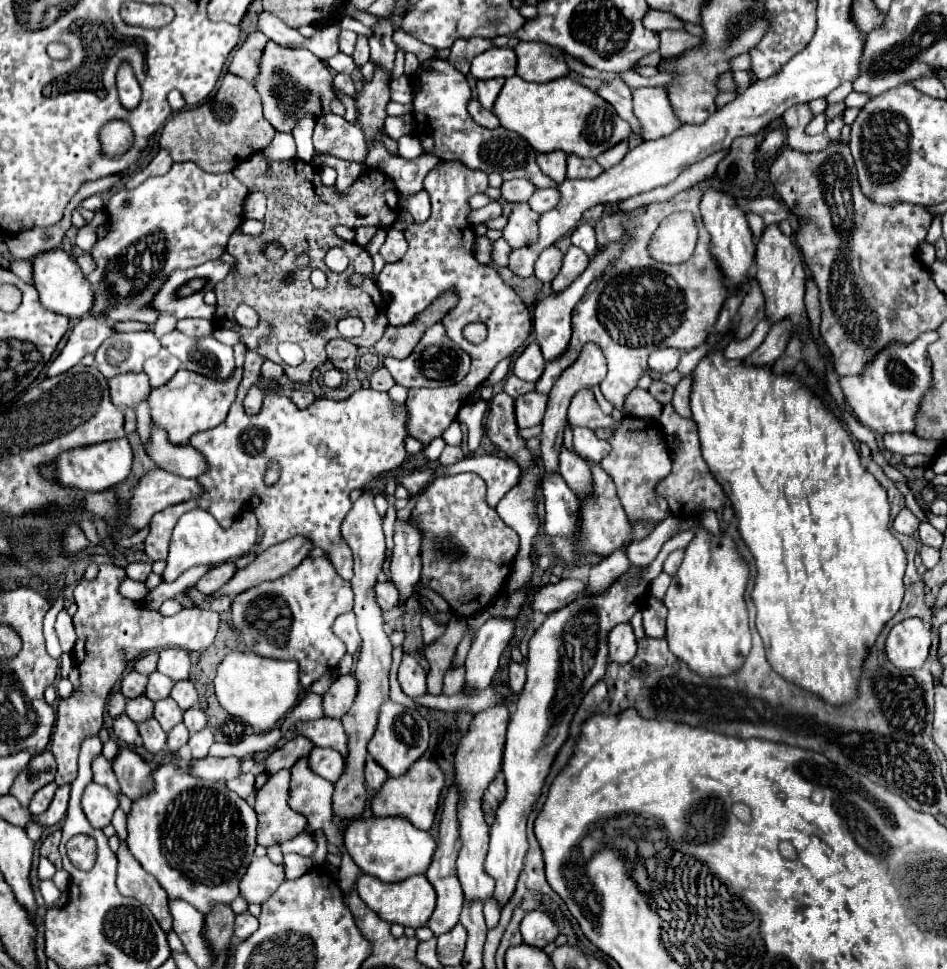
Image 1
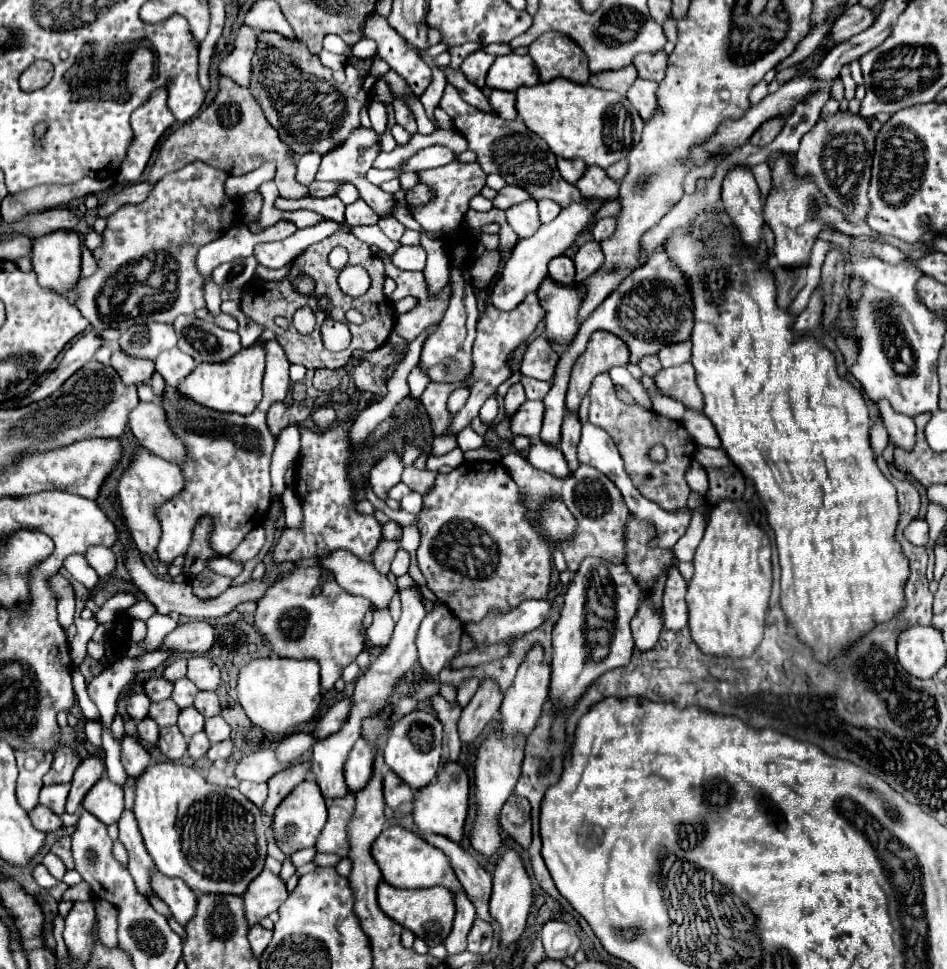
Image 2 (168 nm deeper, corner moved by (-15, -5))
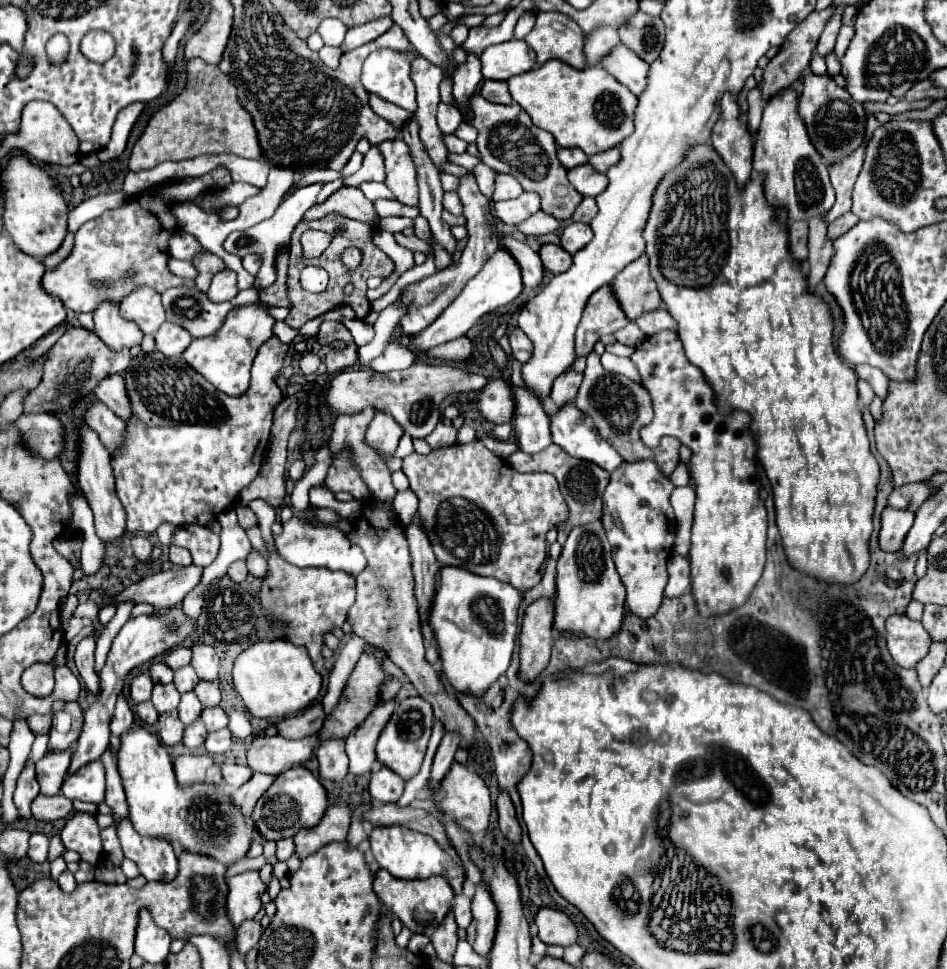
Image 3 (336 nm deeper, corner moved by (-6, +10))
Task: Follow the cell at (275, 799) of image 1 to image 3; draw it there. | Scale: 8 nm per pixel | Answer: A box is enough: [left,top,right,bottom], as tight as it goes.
[252,767,328,841]

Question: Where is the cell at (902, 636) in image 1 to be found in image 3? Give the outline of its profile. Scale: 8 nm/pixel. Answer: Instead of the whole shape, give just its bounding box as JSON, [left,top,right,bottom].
[886,615,930,669]

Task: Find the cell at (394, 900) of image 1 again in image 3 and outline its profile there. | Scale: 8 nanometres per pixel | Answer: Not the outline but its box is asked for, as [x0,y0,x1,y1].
[374,869,454,935]

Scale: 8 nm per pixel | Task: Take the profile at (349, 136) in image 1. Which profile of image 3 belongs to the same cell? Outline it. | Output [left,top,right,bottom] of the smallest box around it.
[374,199,420,219]

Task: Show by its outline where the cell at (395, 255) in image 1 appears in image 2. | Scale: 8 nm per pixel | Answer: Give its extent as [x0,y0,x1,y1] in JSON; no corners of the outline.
[389,246,427,270]

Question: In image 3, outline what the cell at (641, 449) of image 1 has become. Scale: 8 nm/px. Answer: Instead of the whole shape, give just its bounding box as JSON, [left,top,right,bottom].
[574,351,680,475]

